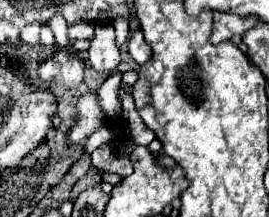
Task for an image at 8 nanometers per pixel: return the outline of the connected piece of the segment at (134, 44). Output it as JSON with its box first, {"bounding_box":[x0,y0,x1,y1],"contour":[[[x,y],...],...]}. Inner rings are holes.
{"bounding_box":[128,29,150,65],"contour":[[[140,29],[128,39],[128,53],[132,55],[132,59],[138,65],[142,65],[142,63],[146,63],[146,59],[150,59],[150,45],[144,41],[144,35]]]}

